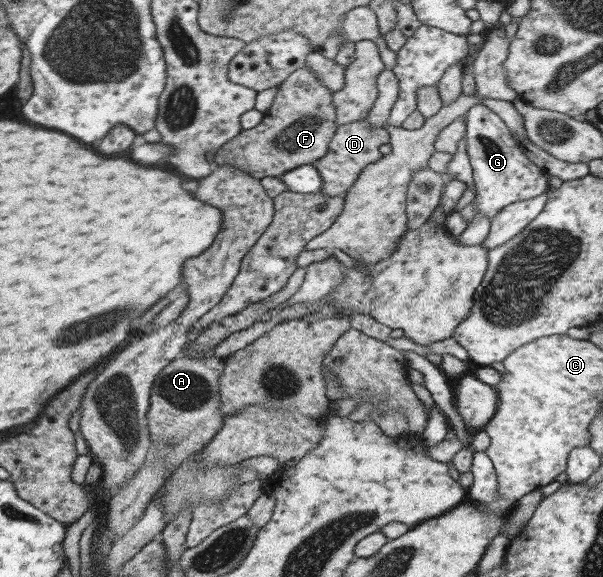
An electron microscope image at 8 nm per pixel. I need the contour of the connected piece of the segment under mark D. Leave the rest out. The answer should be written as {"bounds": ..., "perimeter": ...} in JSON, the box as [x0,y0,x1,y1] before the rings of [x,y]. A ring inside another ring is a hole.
{"bounds":[311,118,390,196],"perimeter":[[[365,118],[338,125],[331,141],[329,141],[326,153],[319,160],[311,163],[312,167],[320,174],[323,183],[319,192],[325,196],[343,195],[347,188],[355,182],[365,165],[374,163],[382,157],[378,147],[387,144],[390,144],[388,131],[383,127],[371,128]]]}

